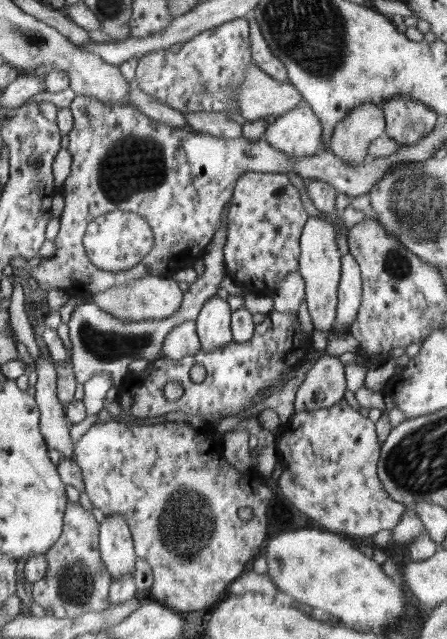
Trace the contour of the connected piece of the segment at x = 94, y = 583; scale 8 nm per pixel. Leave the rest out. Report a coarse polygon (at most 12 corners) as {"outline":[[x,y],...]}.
{"outline":[[71,502],[32,600],[77,619],[111,606],[101,524]]}

